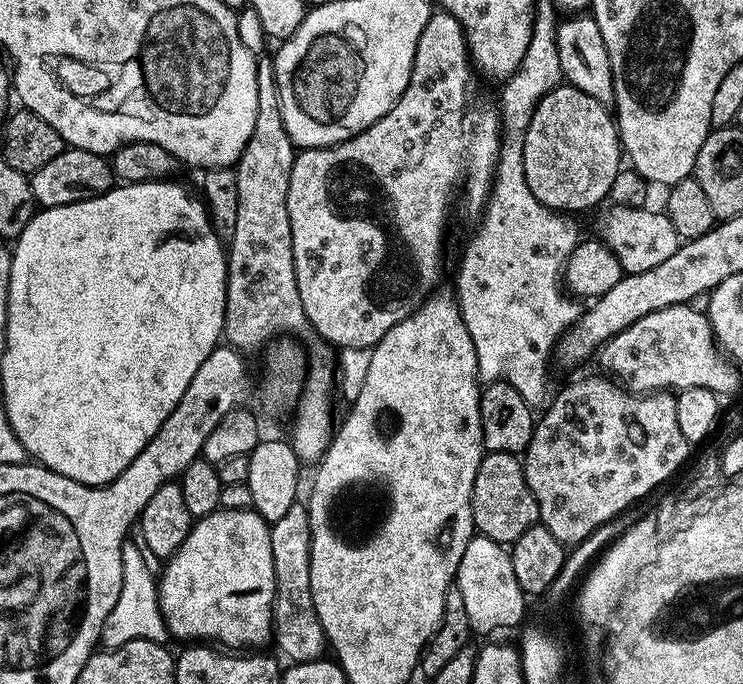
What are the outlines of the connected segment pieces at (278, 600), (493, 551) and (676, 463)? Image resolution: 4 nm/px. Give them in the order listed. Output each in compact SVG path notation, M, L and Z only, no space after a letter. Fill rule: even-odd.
M298 502L282 514L282 518L271 521L272 533L270 534L270 550L274 558L274 602L272 603L272 634L274 644L280 647L281 657L289 656L289 661L319 660L325 655L326 641L322 622L318 622L318 614L314 610L314 598L310 594L310 518L308 509L303 503Z
M475 535L462 554L454 582L465 603L466 616L475 635L488 634L504 627L519 627L525 621L528 598L514 576L512 555L503 545Z
M604 374L599 375L588 376L585 380L576 380L573 384L566 385L557 396L555 393L551 397L550 403L543 409L543 412L545 411L544 417L541 420L539 417L535 421L528 448L522 454L524 477L534 494L534 498L540 504L539 523L543 524L546 530L550 530L550 534L554 534L554 538L558 538L558 542L565 546L575 546L582 543L596 527L602 526L603 523L606 523L608 519L614 518L619 512L626 511L637 502L643 501L657 487L668 482L668 479L683 466L684 459L687 458L688 451L690 451L688 440L682 438L682 430L678 427L676 398L671 391L665 390L651 394L633 394L621 387L615 379L609 378Z

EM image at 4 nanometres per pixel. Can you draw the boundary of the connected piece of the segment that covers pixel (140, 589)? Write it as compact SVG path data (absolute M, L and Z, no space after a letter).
M126 542L122 546L122 590L118 590L118 602L114 602L114 610L106 614L106 622L102 626L100 644L104 648L126 646L126 642L135 640L149 640L155 644L167 645L170 640L168 627L162 618L162 610L157 600L157 573L152 573L145 549L139 543L132 543Z

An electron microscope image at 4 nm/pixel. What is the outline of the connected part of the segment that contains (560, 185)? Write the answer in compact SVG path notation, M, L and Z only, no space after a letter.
M561 82L540 99L534 118L530 118L522 162L530 192L552 211L576 214L572 212L604 202L622 169L620 132L609 105Z

